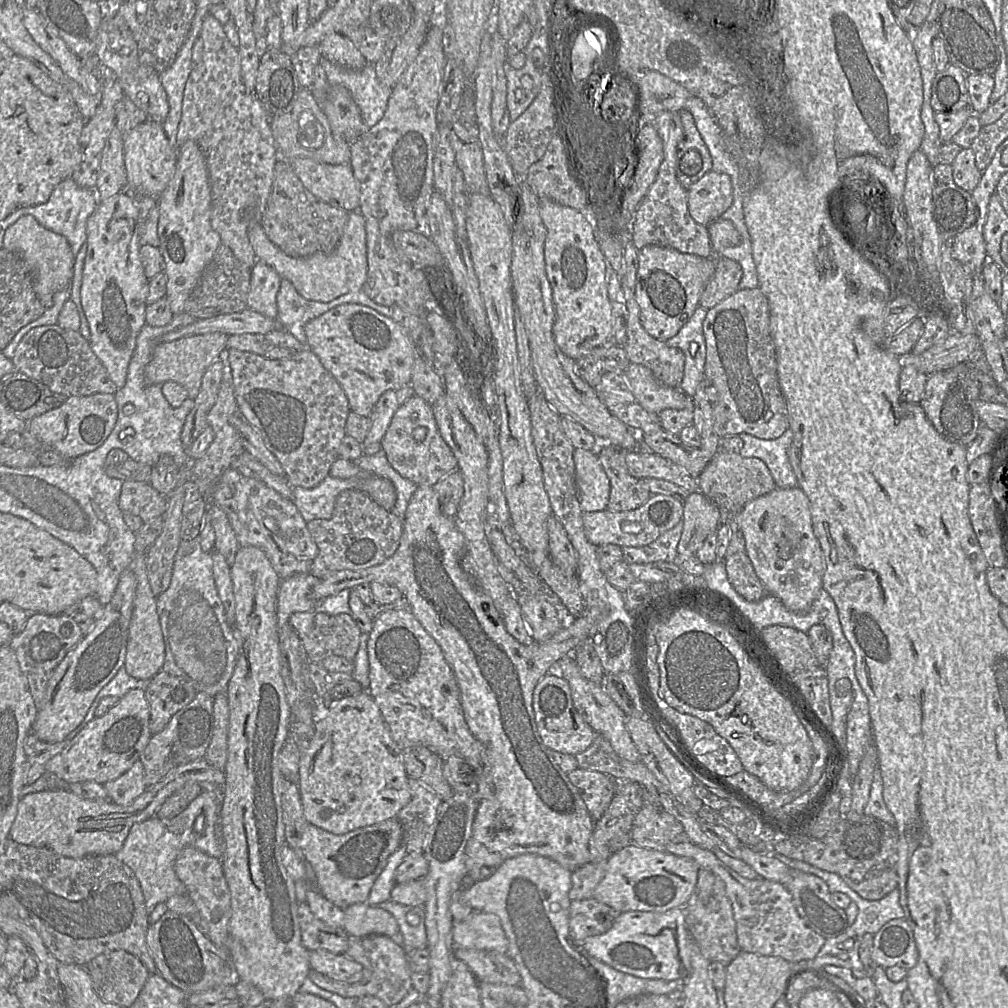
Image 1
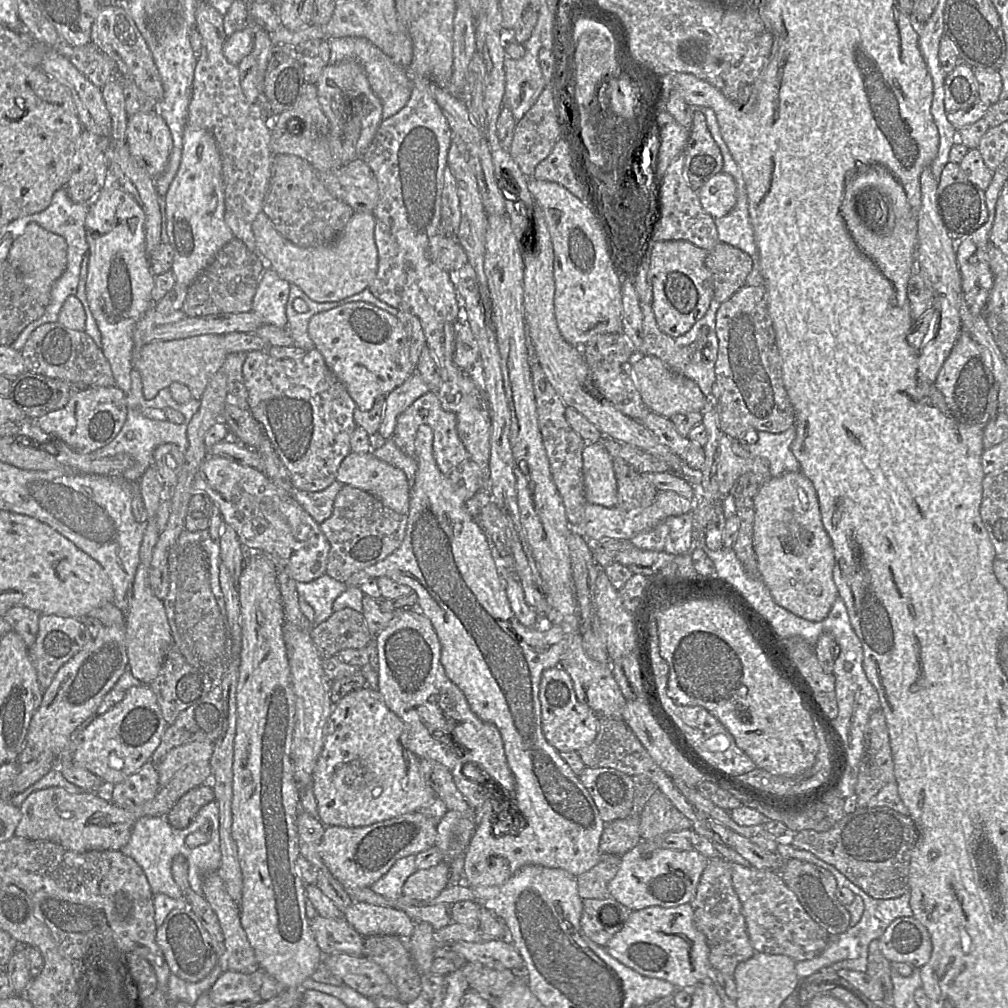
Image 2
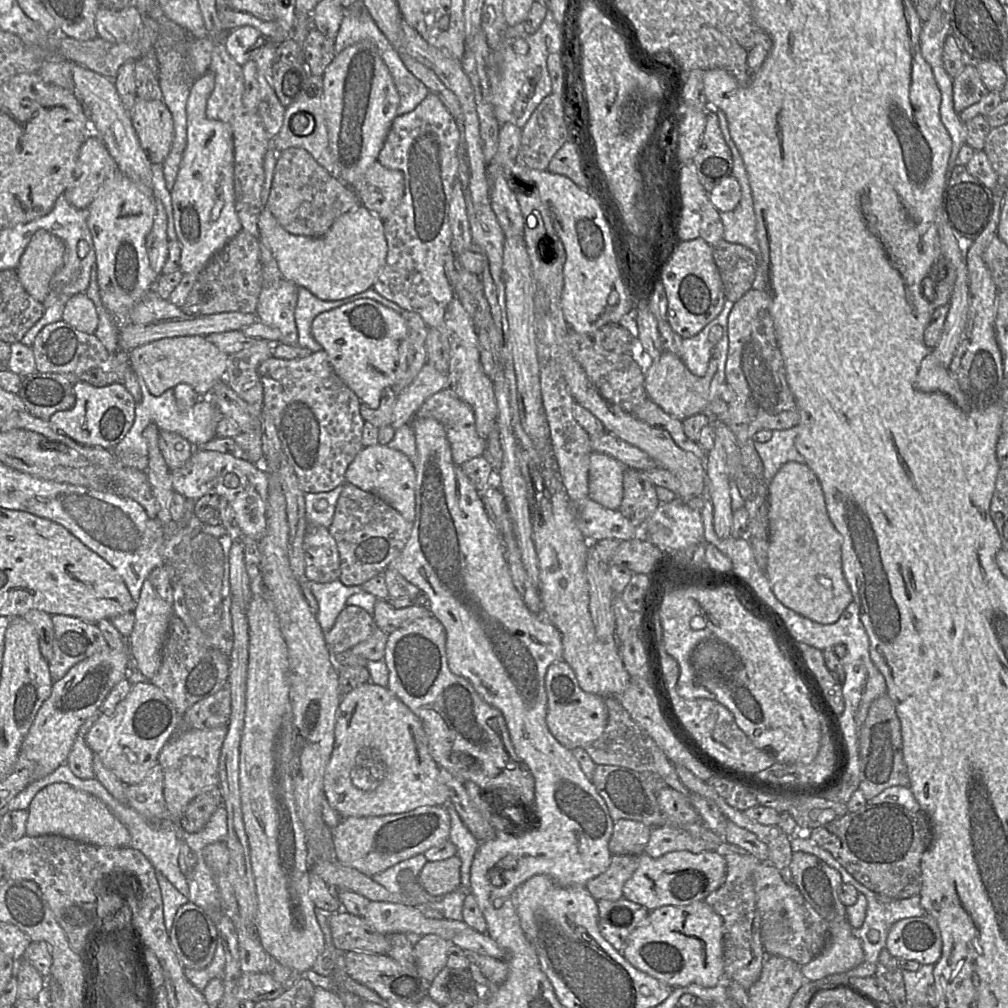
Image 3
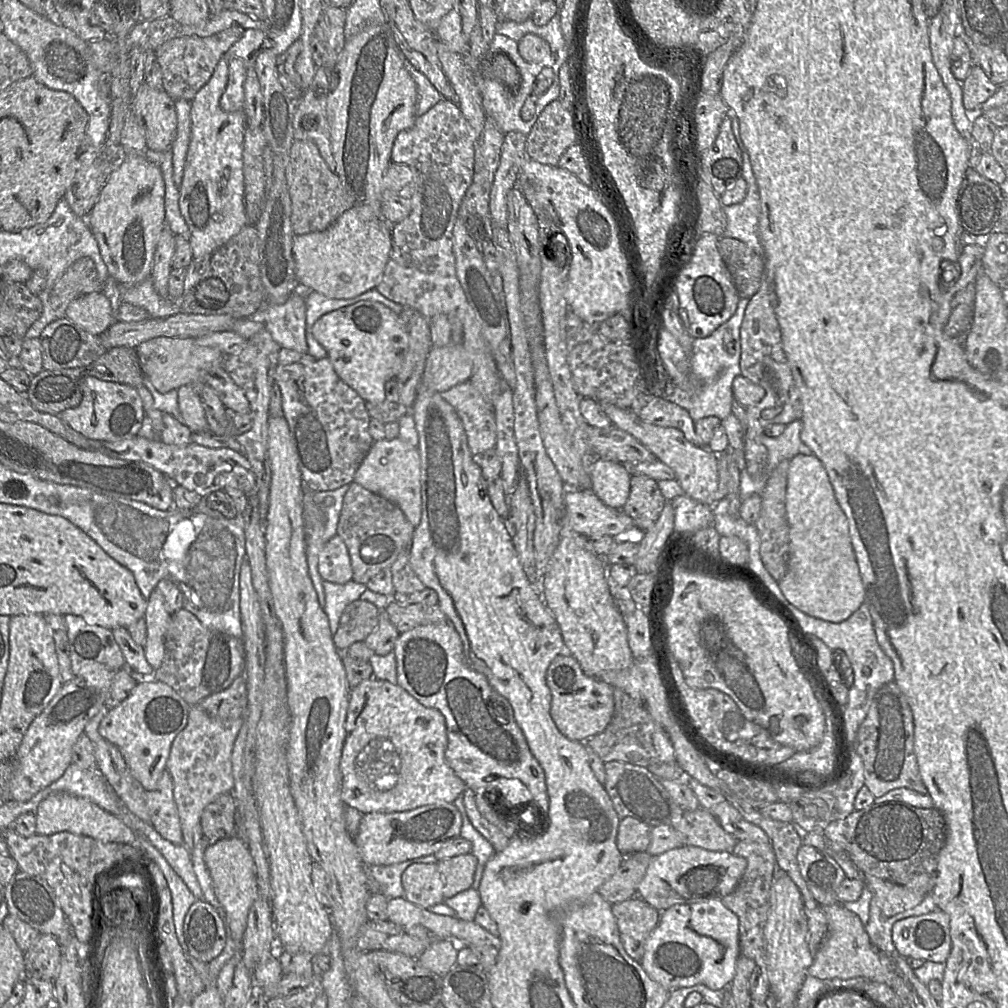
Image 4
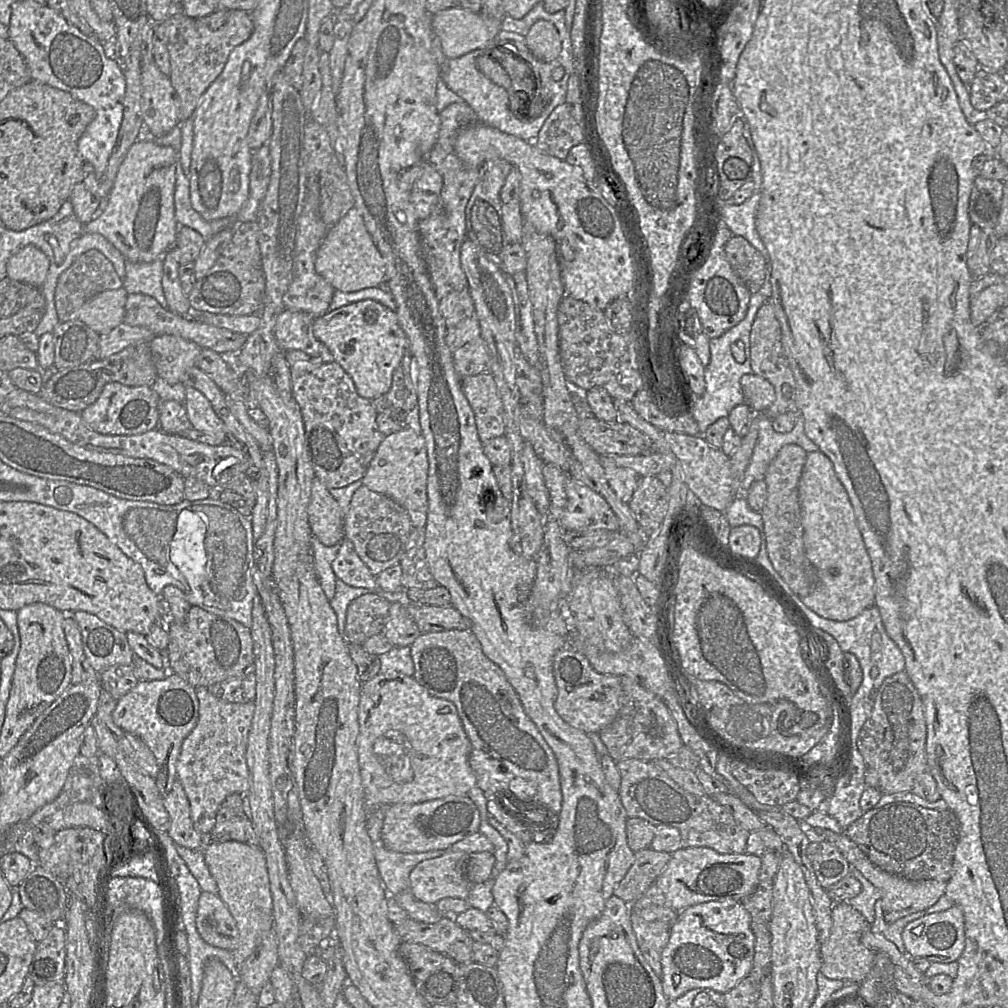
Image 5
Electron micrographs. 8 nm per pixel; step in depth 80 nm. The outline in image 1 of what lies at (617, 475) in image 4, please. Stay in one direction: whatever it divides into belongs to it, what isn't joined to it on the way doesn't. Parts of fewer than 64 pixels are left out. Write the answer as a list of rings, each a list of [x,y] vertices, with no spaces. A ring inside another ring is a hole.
[[[575,449],[575,485],[582,512],[607,508],[610,481],[595,450]]]

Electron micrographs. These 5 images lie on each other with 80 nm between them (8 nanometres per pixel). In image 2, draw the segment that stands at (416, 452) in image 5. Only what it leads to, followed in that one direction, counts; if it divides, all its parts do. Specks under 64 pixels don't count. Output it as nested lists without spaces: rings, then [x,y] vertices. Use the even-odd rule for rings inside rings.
[[[373,451],[366,454],[353,452],[348,454],[337,470],[336,481],[363,490],[373,495],[384,506],[401,515],[408,515],[411,489],[405,473],[401,469],[375,457]]]

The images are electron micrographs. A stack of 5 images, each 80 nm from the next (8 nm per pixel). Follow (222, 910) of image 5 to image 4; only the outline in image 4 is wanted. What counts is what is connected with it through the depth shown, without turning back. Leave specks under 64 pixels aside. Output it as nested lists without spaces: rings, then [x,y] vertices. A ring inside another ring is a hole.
[[[196,899],[183,922],[183,935],[188,955],[208,963],[227,945],[227,924],[211,904]]]

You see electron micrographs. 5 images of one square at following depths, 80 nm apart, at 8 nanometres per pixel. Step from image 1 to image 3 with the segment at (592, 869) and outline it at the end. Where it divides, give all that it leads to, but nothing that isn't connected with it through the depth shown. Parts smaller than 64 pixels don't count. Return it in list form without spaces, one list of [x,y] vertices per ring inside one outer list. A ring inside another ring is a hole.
[[[613,855],[607,870],[585,884],[596,900],[623,898],[623,887],[639,866],[638,855]]]

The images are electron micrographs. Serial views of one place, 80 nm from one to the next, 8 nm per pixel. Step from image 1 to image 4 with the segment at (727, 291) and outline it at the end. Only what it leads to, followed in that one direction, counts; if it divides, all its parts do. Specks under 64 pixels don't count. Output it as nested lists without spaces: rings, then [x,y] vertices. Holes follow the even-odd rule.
[[[719,237],[717,248],[727,267],[740,299],[750,299],[758,292],[764,271],[764,258],[743,242]]]

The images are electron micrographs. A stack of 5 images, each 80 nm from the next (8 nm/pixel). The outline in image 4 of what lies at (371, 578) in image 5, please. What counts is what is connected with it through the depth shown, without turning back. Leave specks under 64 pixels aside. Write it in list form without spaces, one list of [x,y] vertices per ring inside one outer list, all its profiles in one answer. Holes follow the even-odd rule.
[[[340,536],[332,537],[321,550],[318,571],[324,582],[346,584],[352,581],[349,552]]]

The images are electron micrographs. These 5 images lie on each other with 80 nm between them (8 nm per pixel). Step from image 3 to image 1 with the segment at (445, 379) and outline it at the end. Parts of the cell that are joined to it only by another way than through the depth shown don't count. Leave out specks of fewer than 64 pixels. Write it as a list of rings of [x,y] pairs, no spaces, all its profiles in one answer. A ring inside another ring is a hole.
[[[411,385],[385,392],[370,413],[371,427],[363,444],[380,442],[397,409],[412,396],[414,390]]]

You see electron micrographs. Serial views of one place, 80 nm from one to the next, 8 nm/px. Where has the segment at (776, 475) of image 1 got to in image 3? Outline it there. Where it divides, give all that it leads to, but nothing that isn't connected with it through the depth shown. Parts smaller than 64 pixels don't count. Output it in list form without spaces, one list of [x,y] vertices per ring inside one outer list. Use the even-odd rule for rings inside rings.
[[[795,425],[788,429],[772,430],[772,436],[768,441],[755,442],[754,447],[762,461],[763,478],[766,482],[770,482],[787,462],[805,462],[795,447],[798,433],[799,425]]]

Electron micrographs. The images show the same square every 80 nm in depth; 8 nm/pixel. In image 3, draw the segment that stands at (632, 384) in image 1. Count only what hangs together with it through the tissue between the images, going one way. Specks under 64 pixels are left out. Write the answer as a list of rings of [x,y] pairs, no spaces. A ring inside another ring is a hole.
[[[663,352],[644,371],[644,388],[647,398],[669,415],[684,420],[707,409],[711,378],[696,376],[690,372],[681,358],[670,352]]]

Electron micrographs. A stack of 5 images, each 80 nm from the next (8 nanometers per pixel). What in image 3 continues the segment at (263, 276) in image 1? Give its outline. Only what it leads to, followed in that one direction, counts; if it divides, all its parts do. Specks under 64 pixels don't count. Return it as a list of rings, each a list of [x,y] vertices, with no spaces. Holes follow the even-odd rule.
[[[286,279],[261,288],[257,318],[280,331],[280,343],[297,345],[298,330],[294,316],[297,302],[298,287]]]

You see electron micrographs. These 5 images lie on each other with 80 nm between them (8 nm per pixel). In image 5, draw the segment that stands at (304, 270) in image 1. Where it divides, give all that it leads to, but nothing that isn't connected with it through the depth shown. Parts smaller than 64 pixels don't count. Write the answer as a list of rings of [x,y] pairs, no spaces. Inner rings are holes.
[[[356,206],[330,227],[317,250],[315,271],[335,291],[340,292],[357,292],[365,288],[381,286],[385,282],[385,260],[369,233],[362,214]]]

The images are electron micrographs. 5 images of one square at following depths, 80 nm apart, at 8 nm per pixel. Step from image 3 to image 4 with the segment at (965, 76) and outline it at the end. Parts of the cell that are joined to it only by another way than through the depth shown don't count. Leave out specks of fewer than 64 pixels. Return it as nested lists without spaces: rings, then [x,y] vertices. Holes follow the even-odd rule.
[[[973,64],[966,79],[961,82],[963,105],[967,112],[977,112],[979,106],[999,88],[990,81],[979,65]]]

